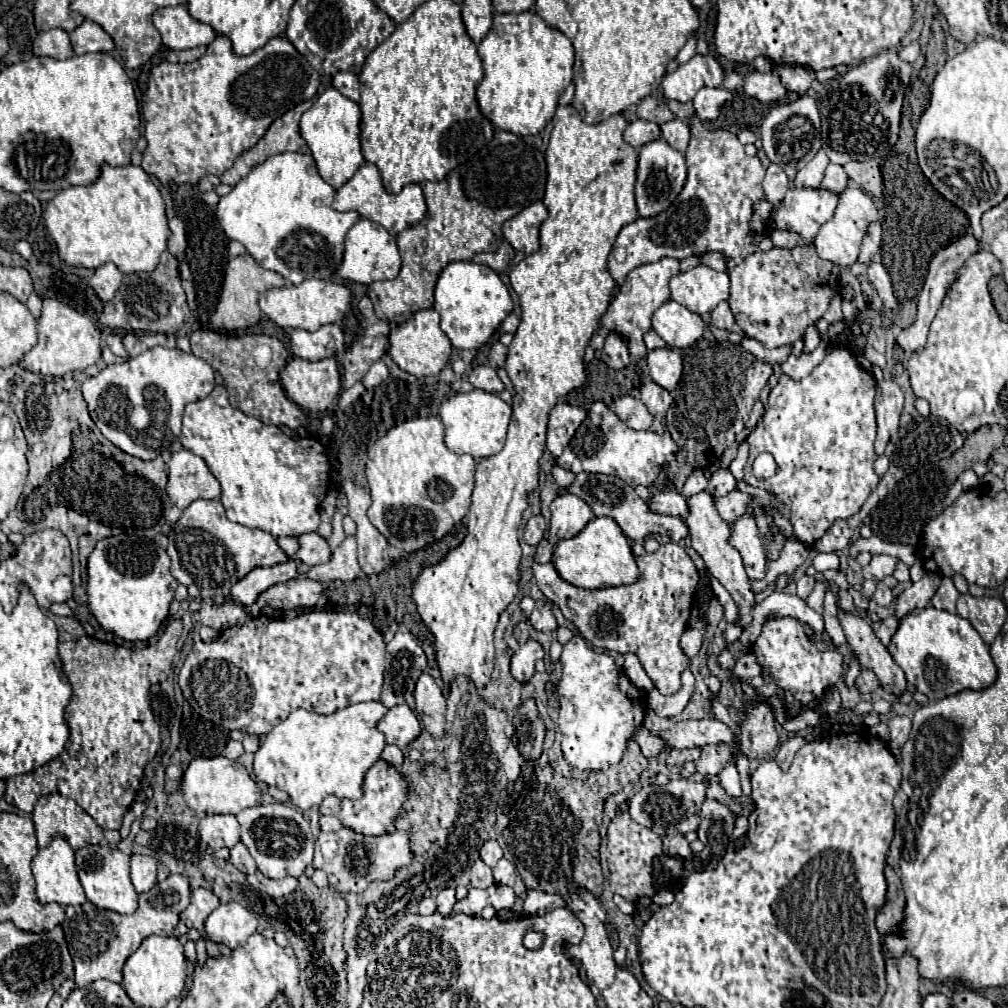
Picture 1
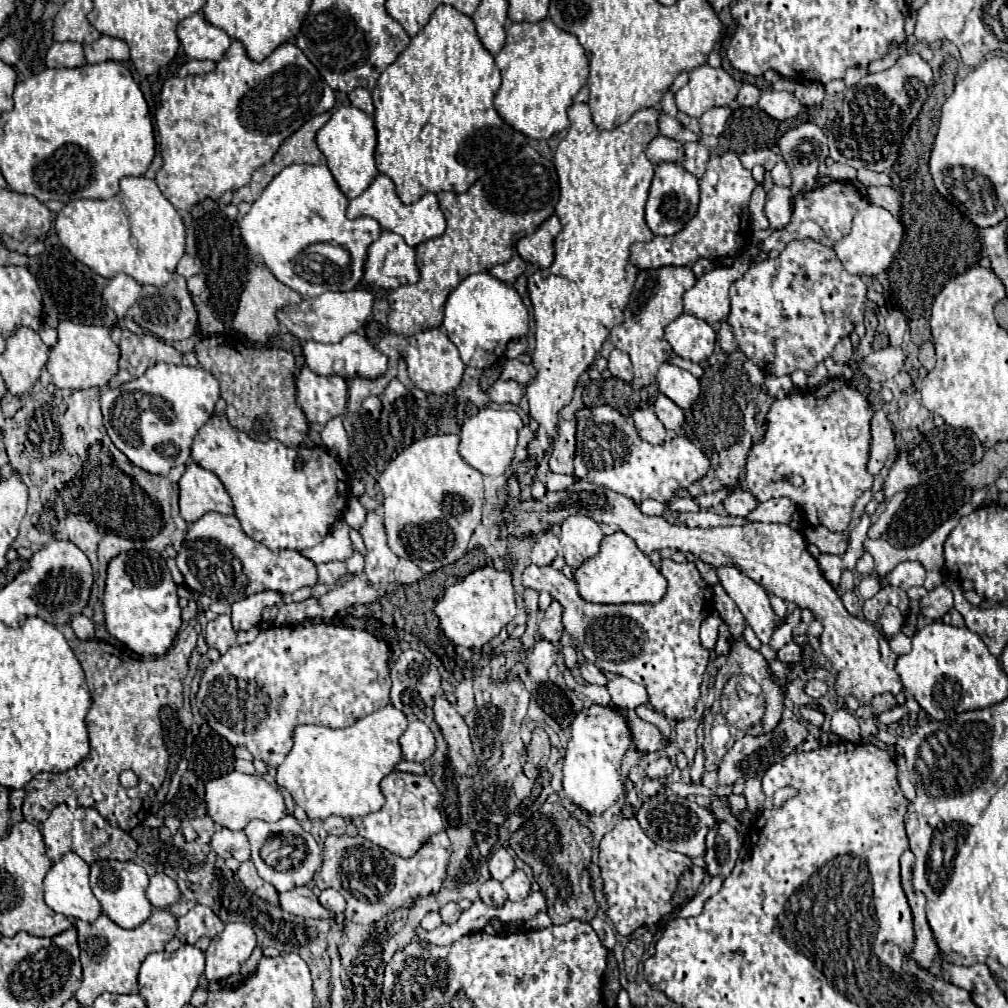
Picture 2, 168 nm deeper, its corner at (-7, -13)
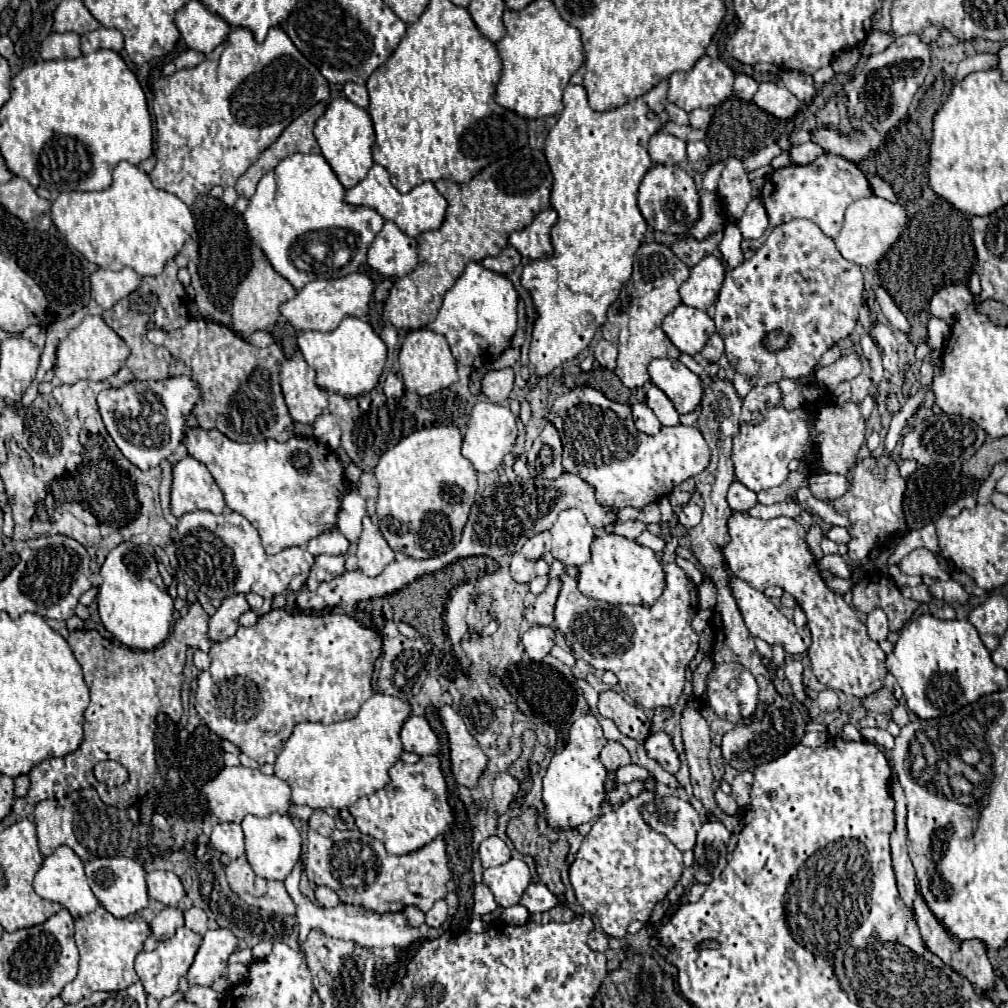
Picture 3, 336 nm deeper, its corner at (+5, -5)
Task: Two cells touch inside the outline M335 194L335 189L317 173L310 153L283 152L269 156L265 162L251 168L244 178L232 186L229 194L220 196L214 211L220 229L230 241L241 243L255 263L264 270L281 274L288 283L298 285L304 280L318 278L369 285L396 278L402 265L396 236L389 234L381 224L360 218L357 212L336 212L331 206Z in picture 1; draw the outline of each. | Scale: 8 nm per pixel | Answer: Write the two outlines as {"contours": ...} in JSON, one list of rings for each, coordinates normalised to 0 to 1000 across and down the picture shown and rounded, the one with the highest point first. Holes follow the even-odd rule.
{"contours":[[[[281,151],[267,155],[263,161],[249,167],[242,177],[230,185],[227,192],[218,194],[212,209],[223,234],[228,239],[239,241],[244,252],[248,252],[262,268],[275,270],[286,281],[294,283],[308,276],[327,279],[341,254],[344,229],[357,217],[356,212],[351,209],[333,210],[328,204],[332,192],[332,188],[314,172],[308,152]]],[[[357,216],[349,224],[341,239],[341,254],[334,269],[328,274],[331,280],[355,280],[366,283],[372,279],[389,278],[398,268],[399,258],[394,245],[393,234],[386,232],[378,222]]]]}

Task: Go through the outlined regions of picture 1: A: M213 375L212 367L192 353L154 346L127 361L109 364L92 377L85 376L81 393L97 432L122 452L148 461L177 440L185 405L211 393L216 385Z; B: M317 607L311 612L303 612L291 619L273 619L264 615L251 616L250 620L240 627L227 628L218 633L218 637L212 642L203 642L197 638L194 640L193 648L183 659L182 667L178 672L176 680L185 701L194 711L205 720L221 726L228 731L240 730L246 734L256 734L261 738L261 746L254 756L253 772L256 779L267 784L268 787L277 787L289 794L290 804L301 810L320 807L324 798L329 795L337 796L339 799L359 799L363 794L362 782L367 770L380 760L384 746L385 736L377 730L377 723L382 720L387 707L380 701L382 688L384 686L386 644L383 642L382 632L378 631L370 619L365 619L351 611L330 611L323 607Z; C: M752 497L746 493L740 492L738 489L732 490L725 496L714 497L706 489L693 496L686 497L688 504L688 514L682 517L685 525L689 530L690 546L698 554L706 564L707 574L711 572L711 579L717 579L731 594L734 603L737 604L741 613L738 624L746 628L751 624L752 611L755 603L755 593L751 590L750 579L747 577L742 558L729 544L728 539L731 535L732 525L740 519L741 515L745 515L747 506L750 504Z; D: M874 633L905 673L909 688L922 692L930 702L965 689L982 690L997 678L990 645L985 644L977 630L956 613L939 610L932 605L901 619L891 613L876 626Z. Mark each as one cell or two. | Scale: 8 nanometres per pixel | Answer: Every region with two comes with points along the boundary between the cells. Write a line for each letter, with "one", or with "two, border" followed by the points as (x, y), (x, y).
A: one
B: two, border (379, 701), (357, 702), (336, 709), (331, 713), (318, 713), (299, 707), (260, 737)
C: two, border (714, 497), (713, 505), (716, 512), (731, 525)
D: two, border (900, 619), (888, 644), (885, 646)

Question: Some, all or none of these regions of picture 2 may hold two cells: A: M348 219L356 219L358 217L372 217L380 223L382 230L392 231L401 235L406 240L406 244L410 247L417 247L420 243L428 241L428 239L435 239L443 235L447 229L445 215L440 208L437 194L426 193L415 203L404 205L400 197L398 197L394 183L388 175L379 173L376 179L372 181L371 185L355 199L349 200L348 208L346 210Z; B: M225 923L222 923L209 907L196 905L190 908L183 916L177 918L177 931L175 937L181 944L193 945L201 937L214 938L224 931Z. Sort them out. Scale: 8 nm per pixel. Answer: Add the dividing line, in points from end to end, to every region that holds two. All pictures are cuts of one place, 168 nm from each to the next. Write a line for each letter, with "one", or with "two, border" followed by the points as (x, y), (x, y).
A: one
B: one

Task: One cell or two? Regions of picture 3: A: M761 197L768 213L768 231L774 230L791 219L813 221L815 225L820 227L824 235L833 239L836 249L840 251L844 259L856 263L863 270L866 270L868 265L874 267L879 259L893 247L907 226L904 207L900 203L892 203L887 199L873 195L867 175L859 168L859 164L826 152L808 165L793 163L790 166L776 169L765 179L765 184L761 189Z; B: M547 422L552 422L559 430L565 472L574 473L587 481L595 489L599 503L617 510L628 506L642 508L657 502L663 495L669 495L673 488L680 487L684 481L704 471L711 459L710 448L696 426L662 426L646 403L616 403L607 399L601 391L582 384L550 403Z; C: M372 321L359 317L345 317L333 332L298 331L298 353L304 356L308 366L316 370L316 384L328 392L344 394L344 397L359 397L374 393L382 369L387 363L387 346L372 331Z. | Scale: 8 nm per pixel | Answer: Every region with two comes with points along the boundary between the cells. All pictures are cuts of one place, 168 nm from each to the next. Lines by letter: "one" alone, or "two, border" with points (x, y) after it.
A: two, border (872, 194), (854, 200), (845, 209), (841, 229), (834, 239)
B: two, border (630, 404), (632, 420), (639, 430), (653, 435), (662, 426)
C: one

